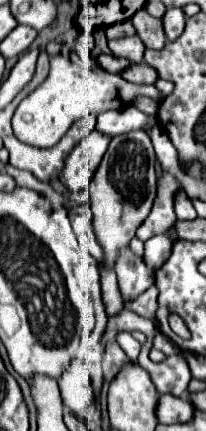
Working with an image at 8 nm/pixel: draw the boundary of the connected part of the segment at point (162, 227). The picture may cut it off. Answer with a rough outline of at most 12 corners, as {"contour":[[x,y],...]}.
{"contour":[[161,176],[153,212],[137,230],[137,238],[167,232],[175,224],[173,194],[179,182]]}

